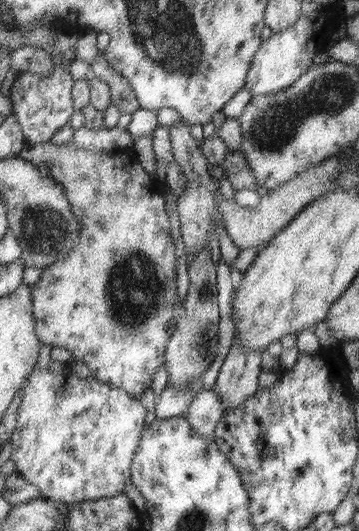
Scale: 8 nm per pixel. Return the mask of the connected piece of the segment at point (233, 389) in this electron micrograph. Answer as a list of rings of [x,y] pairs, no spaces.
[[[237,339],[232,340],[231,350],[219,371],[215,390],[223,401],[223,415],[241,407],[245,401],[261,390],[262,353],[259,349],[247,349]]]

